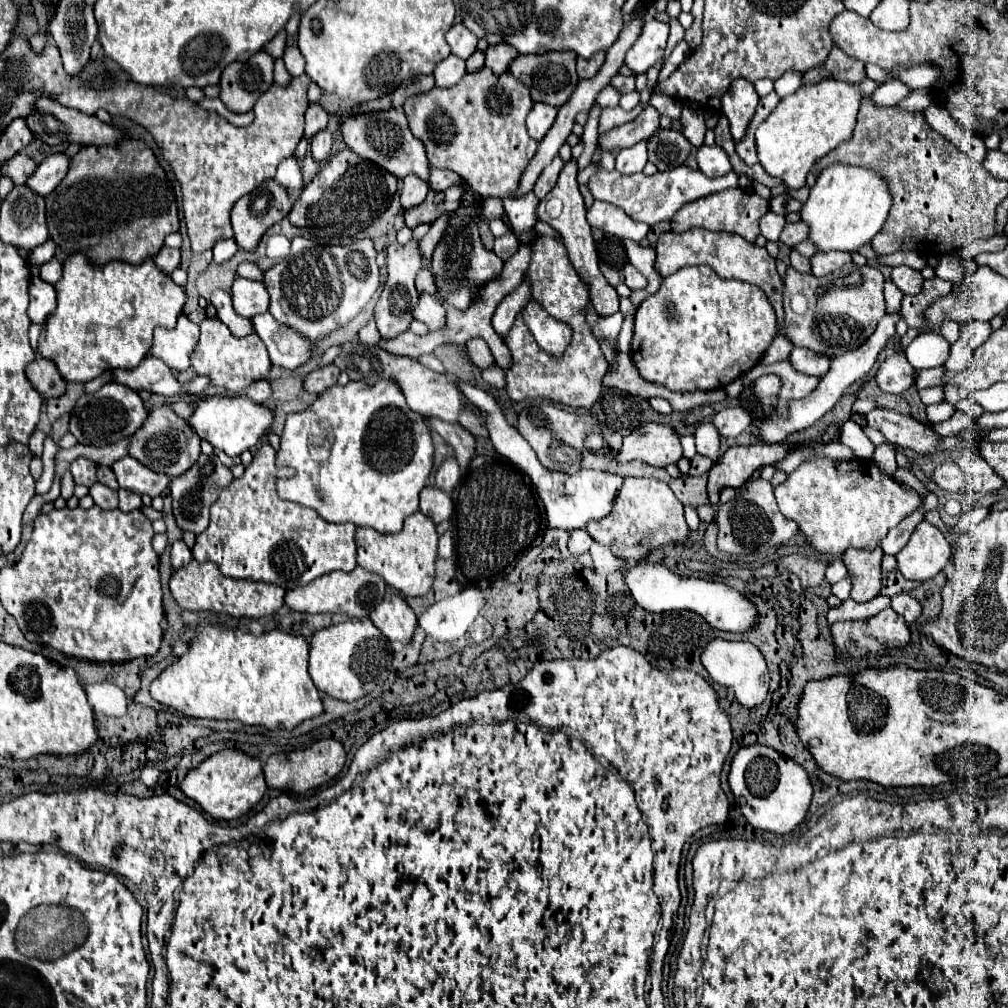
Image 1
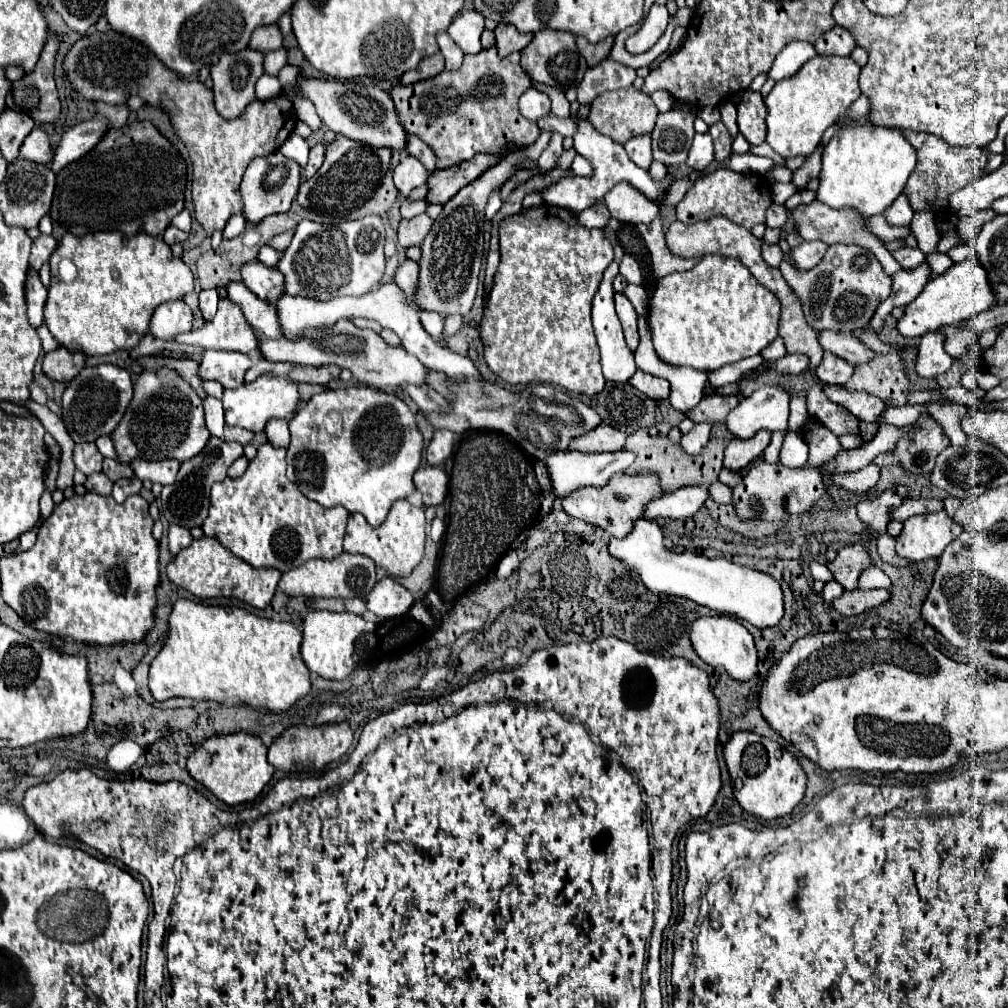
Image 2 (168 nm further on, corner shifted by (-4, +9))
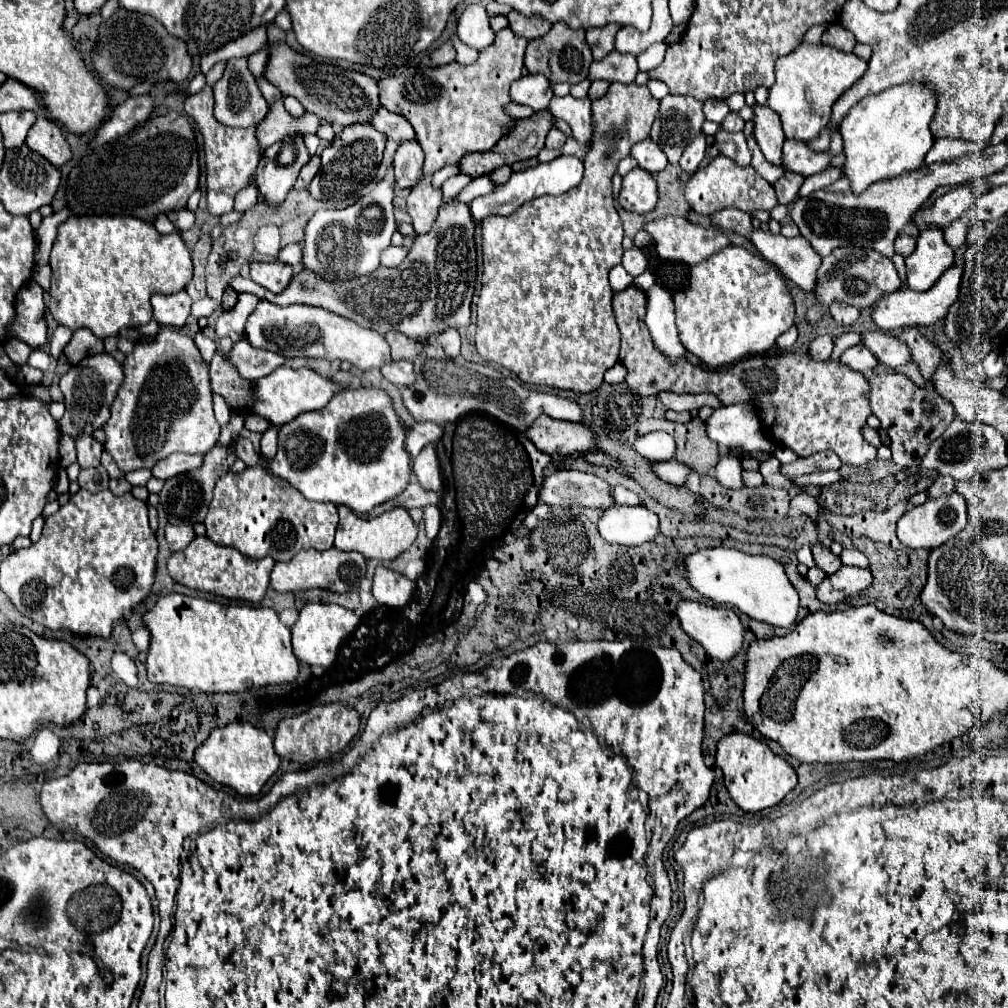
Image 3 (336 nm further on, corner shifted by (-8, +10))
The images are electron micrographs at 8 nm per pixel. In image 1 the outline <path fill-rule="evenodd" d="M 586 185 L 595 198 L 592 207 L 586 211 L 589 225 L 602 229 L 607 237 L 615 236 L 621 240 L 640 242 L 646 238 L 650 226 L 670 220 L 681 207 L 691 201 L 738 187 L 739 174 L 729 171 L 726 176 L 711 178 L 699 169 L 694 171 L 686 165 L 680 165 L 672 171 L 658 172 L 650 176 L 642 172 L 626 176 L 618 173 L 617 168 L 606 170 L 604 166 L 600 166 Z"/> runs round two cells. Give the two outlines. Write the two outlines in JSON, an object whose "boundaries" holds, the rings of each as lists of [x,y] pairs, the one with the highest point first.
{"boundaries":[[[[680,165],[672,171],[658,172],[650,176],[644,175],[642,172],[626,176],[618,173],[617,168],[606,170],[604,166],[600,166],[586,185],[595,200],[617,206],[629,214],[629,217],[633,217],[633,220],[653,226],[660,221],[670,220],[681,207],[691,201],[711,196],[712,193],[722,192],[724,189],[738,187],[739,174],[729,171],[726,176],[711,178],[704,175],[699,169],[694,171],[686,165]]],[[[595,200],[586,211],[586,219],[591,227],[602,229],[607,237],[615,236],[621,240],[643,241],[650,225],[633,220],[623,209],[601,200]]]]}

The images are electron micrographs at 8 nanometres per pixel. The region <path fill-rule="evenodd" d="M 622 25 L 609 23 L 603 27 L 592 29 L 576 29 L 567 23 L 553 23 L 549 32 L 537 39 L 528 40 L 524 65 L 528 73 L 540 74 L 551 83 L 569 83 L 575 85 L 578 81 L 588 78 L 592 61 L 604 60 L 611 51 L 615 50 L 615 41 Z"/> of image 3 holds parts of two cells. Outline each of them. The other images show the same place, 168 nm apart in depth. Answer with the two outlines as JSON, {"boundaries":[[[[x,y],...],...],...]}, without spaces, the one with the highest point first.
{"boundaries":[[[[553,23],[549,32],[537,39],[528,40],[524,65],[528,73],[540,74],[551,83],[569,83],[575,85],[578,81],[588,78],[592,57],[591,47],[586,41],[586,30],[572,28],[567,23]]],[[[609,23],[603,27],[586,29],[586,41],[591,47],[595,61],[604,60],[611,51],[615,50],[616,35],[621,26],[618,23]]]]}

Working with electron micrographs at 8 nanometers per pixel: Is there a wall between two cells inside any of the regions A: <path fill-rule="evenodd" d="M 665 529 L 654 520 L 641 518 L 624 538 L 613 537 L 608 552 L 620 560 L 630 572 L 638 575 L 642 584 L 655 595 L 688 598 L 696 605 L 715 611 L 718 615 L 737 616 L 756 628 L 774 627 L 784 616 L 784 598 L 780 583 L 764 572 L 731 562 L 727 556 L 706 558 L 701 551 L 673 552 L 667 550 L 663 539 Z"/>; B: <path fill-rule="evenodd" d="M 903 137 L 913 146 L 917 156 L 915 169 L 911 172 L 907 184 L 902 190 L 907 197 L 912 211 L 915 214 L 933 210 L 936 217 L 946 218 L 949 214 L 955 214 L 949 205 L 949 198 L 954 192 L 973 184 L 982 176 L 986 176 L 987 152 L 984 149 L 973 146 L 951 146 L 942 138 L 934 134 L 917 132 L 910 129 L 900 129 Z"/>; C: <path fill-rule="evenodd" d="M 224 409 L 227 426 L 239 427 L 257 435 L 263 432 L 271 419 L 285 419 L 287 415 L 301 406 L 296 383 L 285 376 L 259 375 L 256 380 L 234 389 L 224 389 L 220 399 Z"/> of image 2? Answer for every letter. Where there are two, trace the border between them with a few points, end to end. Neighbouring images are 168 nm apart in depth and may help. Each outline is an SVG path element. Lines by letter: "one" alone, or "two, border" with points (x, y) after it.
A: one
B: one
C: one

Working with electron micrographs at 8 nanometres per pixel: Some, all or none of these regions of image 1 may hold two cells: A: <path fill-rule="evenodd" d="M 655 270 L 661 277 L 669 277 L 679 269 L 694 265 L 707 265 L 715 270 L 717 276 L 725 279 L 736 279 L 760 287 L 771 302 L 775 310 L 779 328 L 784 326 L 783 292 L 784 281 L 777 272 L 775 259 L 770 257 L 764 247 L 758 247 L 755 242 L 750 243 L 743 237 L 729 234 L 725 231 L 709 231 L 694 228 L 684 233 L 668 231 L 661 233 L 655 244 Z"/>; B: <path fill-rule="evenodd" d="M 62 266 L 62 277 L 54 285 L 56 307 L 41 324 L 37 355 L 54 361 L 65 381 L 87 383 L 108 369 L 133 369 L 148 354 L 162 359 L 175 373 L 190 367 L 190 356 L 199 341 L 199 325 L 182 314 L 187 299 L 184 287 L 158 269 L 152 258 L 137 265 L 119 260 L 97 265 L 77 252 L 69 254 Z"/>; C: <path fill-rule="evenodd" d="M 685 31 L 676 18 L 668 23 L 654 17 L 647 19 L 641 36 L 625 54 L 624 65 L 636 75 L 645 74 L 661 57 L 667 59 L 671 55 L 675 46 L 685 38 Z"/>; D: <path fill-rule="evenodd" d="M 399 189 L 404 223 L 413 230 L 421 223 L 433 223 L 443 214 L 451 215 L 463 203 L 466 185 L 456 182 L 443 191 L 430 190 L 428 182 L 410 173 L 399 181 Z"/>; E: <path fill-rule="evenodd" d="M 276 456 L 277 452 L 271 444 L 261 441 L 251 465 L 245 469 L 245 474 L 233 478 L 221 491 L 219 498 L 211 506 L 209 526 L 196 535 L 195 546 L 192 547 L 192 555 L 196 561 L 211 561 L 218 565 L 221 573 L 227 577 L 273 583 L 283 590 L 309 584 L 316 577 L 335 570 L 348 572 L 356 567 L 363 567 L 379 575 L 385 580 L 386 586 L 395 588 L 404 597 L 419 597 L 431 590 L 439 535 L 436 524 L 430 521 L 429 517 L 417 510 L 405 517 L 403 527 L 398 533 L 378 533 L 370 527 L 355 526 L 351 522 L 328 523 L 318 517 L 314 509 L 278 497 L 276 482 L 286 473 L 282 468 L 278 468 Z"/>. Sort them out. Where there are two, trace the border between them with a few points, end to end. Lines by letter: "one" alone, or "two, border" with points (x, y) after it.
A: one
B: two, border (181, 313), (171, 328), (159, 325), (153, 331), (153, 338), (149, 349), (150, 353)
C: two, border (668, 23), (669, 31), (666, 37), (663, 56)
D: two, border (430, 190), (420, 204), (413, 205), (404, 210)
E: two, border (356, 526), (353, 539), (356, 546), (355, 558), (358, 566)

